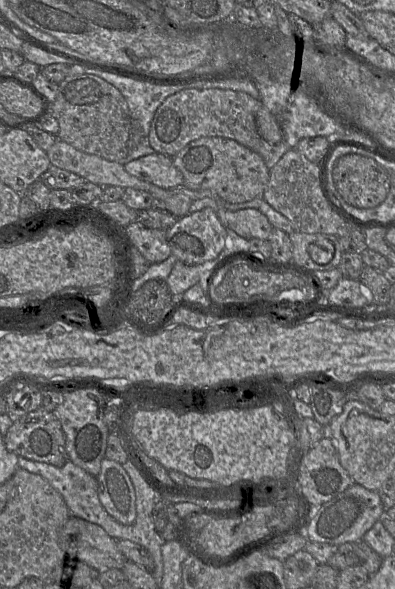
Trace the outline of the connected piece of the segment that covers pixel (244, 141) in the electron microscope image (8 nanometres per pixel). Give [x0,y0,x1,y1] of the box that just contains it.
[147,88,289,169]

